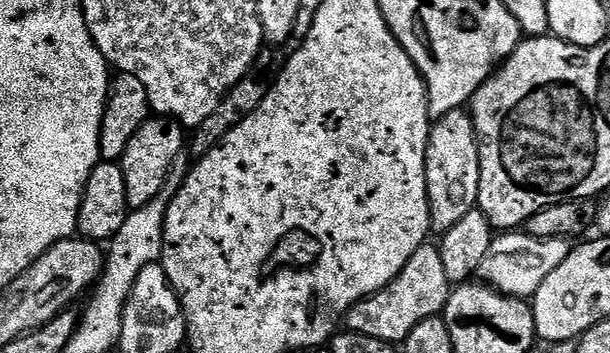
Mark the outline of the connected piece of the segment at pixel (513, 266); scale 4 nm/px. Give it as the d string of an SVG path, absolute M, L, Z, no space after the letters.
M501 233L494 238L491 249L487 249L487 257L483 257L477 275L484 286L513 299L529 301L539 285L543 285L543 281L547 281L563 261L567 261L570 250L569 239L536 239L527 233Z

